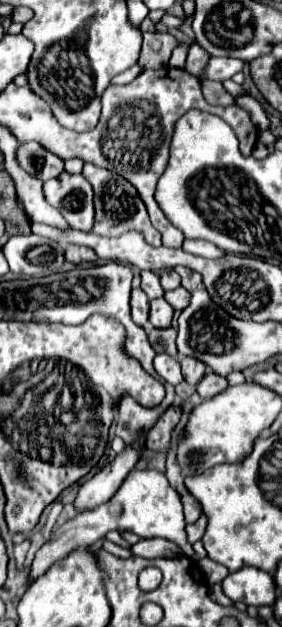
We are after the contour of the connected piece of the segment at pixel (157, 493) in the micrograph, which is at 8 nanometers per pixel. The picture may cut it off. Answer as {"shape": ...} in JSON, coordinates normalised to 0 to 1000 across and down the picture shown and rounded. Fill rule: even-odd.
{"shape":[[[468,750],[447,759],[447,766],[433,769],[433,775],[418,778],[418,785],[383,801],[369,801],[369,804],[355,804],[326,813],[284,817],[270,826],[241,829],[206,845],[191,845],[184,858],[128,880],[128,887],[113,893],[106,915],[99,915],[99,931],[113,931],[135,919],[149,919],[149,912],[170,903],[184,903],[199,893],[227,890],[262,874],[333,868],[340,861],[369,858],[376,848],[390,848],[390,845],[426,845],[426,848],[454,845],[454,848],[475,848],[489,858],[589,858],[589,861],[610,861],[631,871],[645,871],[660,887],[681,890],[688,877],[681,877],[681,868],[660,858],[652,842],[660,842],[660,833],[652,833],[652,820],[645,820],[638,791],[596,772],[589,759],[560,750]]]}

